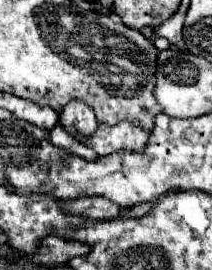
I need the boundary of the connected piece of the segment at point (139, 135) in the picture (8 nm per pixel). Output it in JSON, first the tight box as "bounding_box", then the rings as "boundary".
{"bounding_box":[71,121,149,155],"boundary":[[[119,121],[117,125],[99,123],[91,137],[79,137],[79,133],[71,133],[71,137],[91,147],[97,155],[111,155],[115,151],[145,151],[149,131],[131,121]]]}

